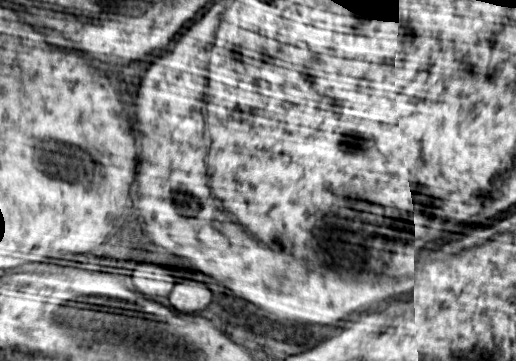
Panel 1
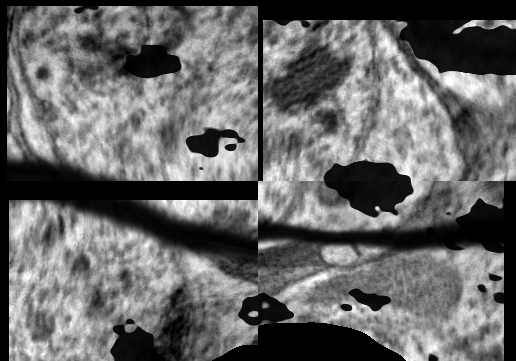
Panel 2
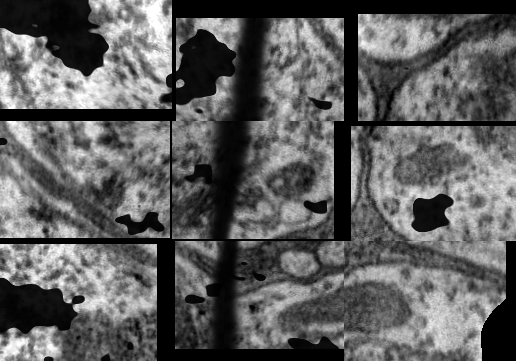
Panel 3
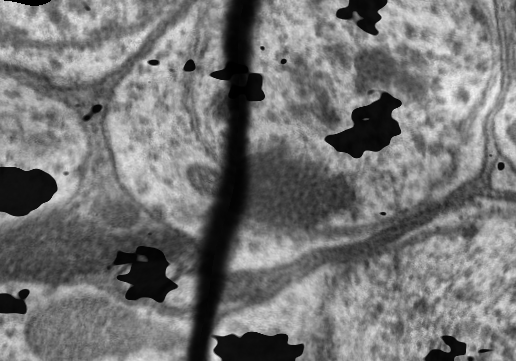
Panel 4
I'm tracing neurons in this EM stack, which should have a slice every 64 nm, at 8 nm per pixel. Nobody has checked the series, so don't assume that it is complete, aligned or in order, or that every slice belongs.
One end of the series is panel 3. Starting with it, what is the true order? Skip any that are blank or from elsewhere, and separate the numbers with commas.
3, 1, 2, 4

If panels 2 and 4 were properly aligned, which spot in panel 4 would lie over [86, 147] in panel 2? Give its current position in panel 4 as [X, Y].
[417, 154]

